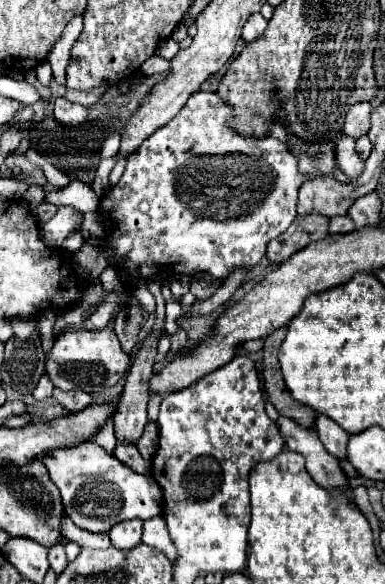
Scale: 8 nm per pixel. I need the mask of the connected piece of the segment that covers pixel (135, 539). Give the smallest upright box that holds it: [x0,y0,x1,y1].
[109,519,143,551]

